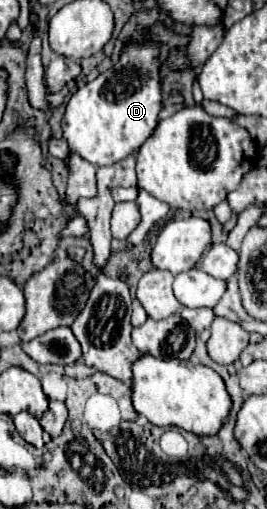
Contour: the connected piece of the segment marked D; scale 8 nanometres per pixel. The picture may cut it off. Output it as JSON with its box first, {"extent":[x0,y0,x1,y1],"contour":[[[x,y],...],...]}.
{"extent":[63,29,163,167],"contour":[[[147,29],[143,41],[127,41],[121,57],[95,81],[77,89],[63,115],[63,137],[69,149],[93,165],[111,167],[129,157],[153,135],[163,109],[163,85],[159,71],[161,41],[153,41]]]}

